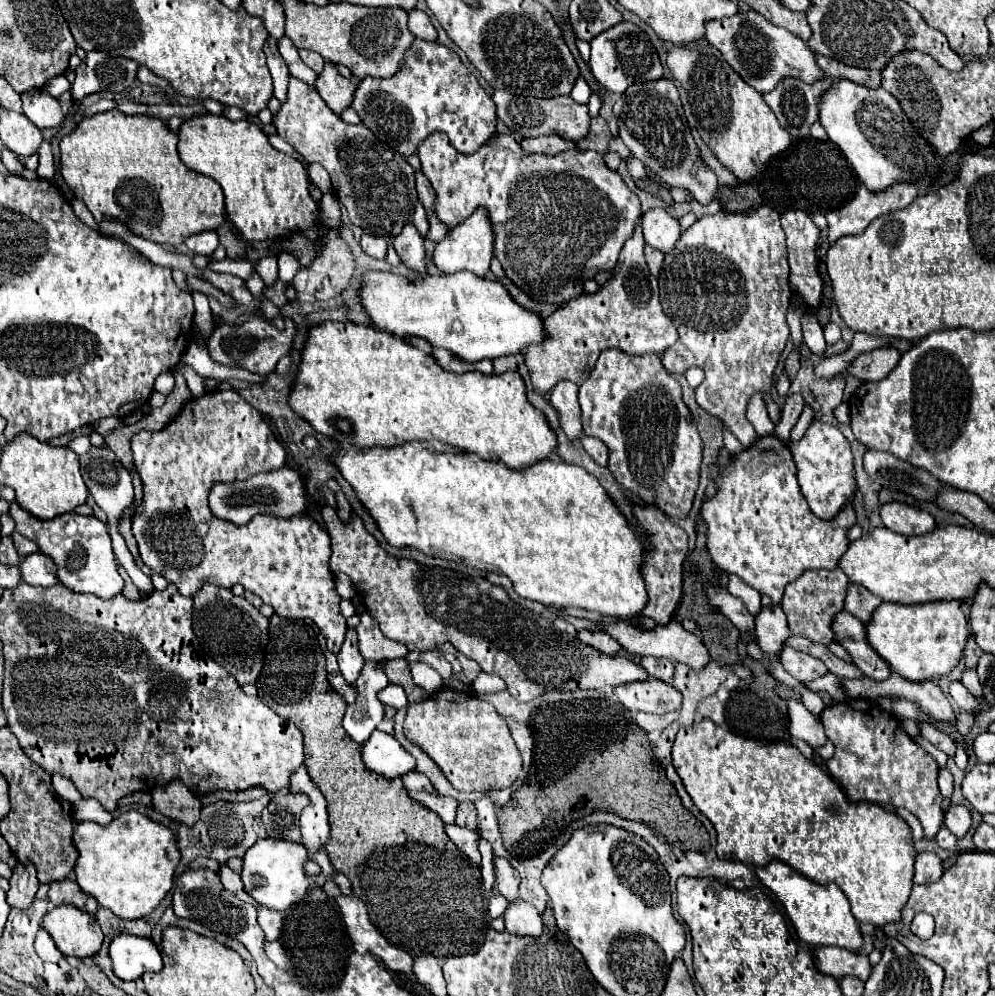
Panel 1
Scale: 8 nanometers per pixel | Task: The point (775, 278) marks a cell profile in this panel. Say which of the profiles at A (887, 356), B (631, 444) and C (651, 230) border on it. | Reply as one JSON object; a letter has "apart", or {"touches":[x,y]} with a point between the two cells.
{"A":"apart","B":{"touches":[664,366]},"C":{"touches":[674,245]}}

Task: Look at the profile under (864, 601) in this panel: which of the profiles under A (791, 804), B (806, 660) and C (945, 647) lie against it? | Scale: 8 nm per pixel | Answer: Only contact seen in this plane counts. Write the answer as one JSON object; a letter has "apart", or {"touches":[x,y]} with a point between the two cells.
{"A":"apart","B":"apart","C":{"touches":[873,612]}}

